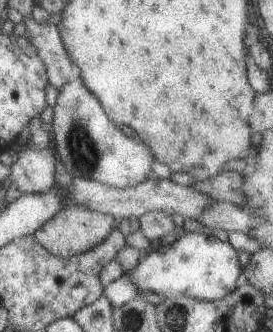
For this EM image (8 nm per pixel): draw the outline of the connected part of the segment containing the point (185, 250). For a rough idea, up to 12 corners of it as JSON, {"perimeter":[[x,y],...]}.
{"perimeter":[[189,232],[129,273],[145,293],[214,302],[245,281],[241,251]]}

